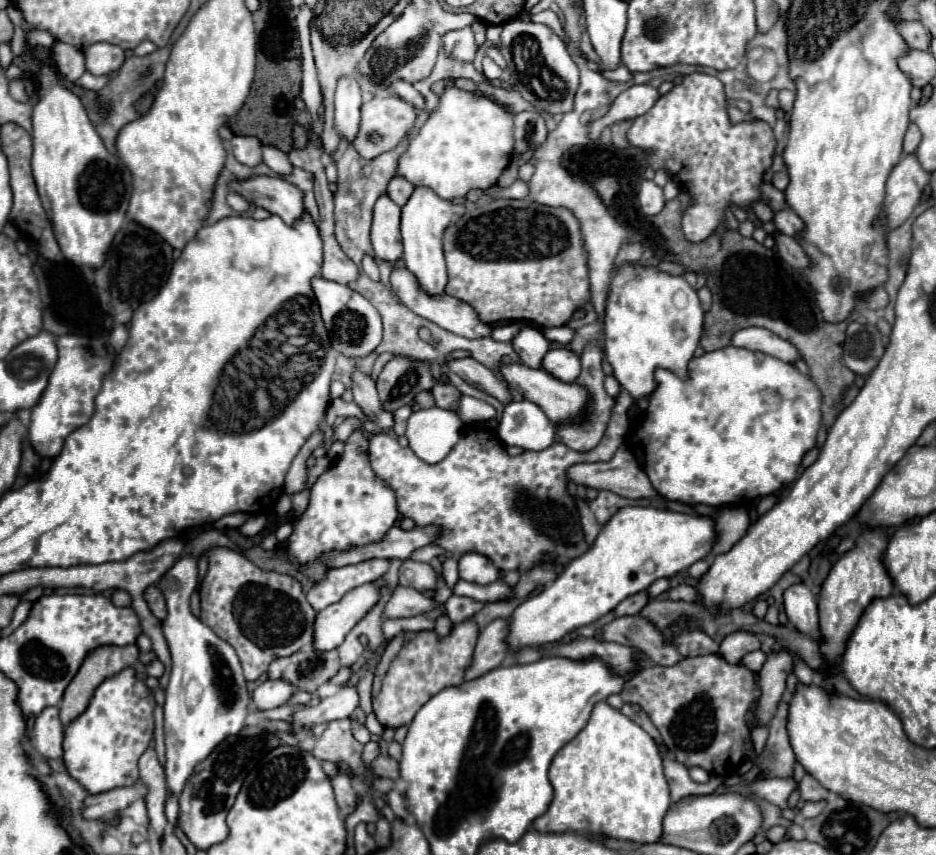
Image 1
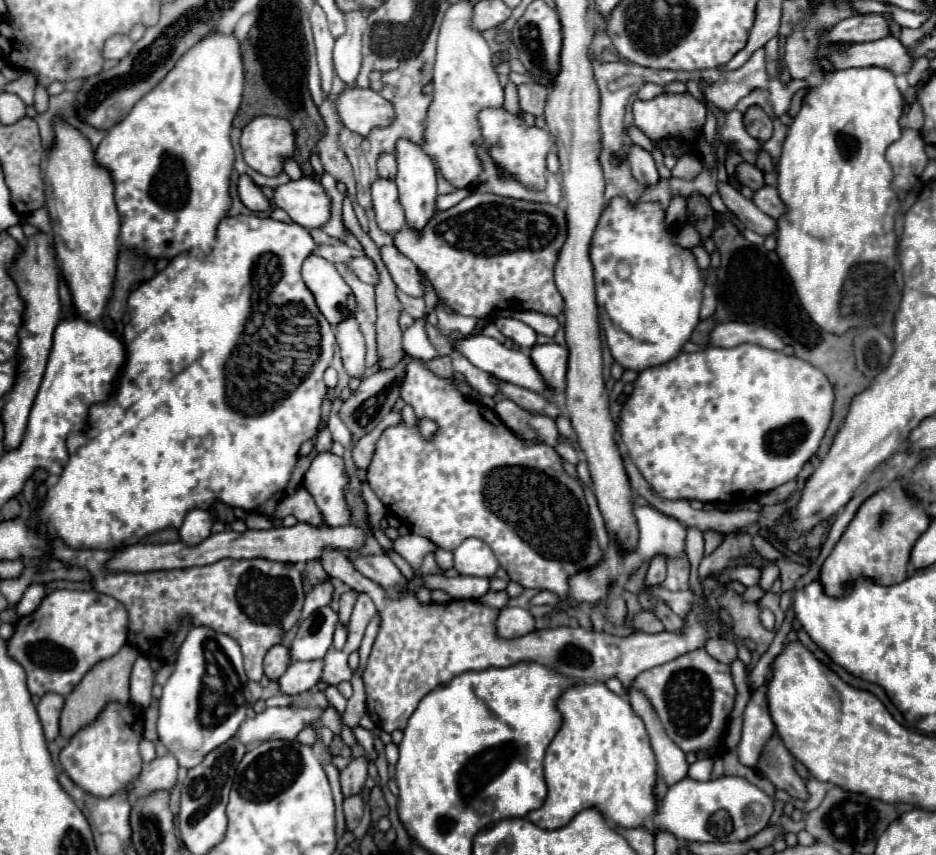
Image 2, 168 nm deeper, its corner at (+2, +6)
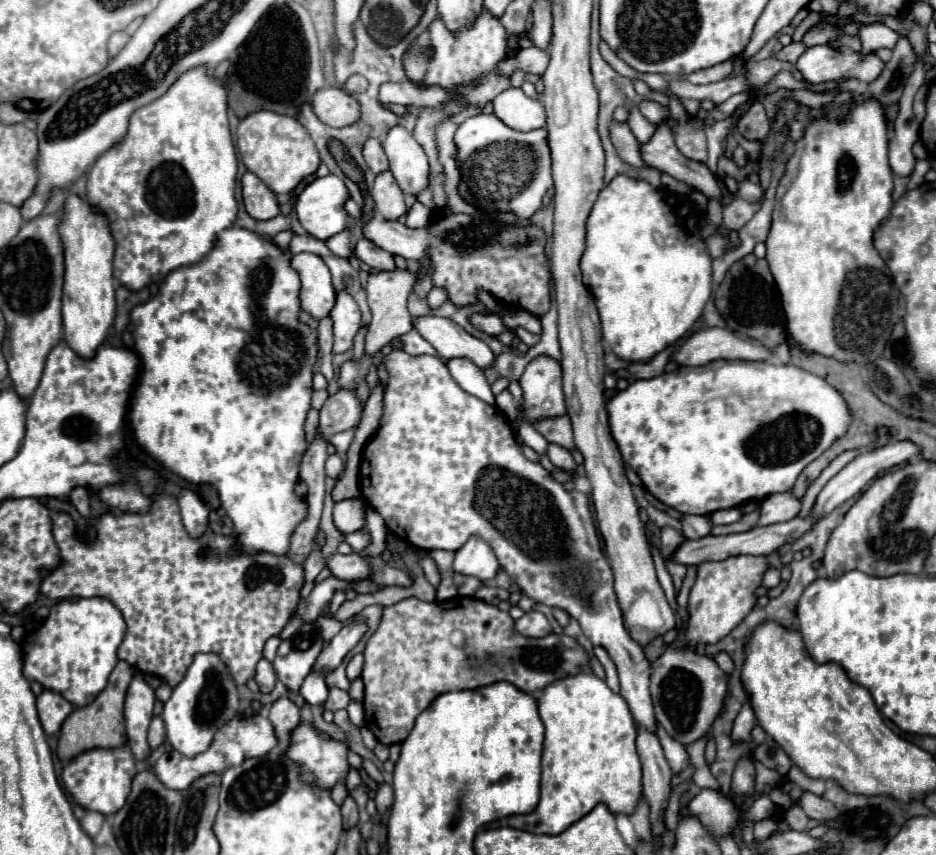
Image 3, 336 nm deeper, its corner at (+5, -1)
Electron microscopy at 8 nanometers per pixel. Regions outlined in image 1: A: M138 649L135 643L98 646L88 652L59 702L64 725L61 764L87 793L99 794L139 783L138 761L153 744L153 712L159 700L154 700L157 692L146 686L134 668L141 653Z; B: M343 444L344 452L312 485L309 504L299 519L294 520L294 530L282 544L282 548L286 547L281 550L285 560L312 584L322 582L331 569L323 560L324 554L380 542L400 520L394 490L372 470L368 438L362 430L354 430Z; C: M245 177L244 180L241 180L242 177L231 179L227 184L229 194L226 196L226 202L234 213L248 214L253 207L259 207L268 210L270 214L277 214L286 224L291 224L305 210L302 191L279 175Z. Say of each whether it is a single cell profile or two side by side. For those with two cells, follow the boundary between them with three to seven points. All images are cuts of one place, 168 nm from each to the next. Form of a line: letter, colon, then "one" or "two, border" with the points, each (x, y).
A: two, border (133, 666), (127, 665), (106, 677), (90, 694), (84, 709), (64, 725)
B: one
C: two, border (229, 191), (239, 193), (252, 207)

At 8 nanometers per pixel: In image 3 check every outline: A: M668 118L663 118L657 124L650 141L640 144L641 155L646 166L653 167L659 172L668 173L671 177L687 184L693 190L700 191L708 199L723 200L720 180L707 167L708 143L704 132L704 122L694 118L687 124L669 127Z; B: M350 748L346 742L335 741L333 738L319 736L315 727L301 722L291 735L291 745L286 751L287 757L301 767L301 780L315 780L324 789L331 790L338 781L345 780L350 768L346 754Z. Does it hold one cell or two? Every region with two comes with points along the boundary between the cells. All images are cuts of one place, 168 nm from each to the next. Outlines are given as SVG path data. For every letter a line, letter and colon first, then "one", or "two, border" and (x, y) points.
A: two, border (672, 128), (671, 132), (676, 147), (692, 160), (705, 163)
B: one

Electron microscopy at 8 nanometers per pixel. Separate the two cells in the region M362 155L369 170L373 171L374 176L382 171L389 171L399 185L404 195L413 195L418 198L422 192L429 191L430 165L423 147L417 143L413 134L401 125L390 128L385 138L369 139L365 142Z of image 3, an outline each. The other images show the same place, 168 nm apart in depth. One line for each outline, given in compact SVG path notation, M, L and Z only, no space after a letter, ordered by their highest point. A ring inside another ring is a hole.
M401 125L392 127L382 139L382 145L389 160L388 171L404 195L418 198L422 192L429 191L429 160L411 132Z
M375 138L367 140L362 155L369 170L373 171L375 177L382 171L389 170L389 160L383 149L382 140Z

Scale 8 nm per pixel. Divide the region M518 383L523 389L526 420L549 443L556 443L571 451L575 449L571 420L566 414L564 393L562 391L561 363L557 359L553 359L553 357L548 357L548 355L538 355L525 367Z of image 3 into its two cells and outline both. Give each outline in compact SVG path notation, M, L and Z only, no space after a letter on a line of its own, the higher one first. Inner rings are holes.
M538 355L525 367L518 383L523 389L524 413L529 423L566 414L562 367L557 359Z
M567 414L560 415L560 417L537 419L532 423L532 426L549 443L556 443L571 451L575 449L571 420Z

